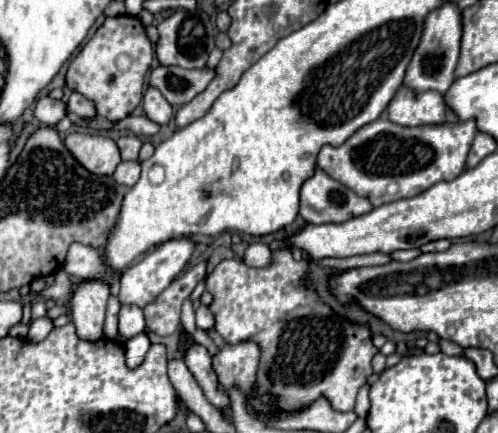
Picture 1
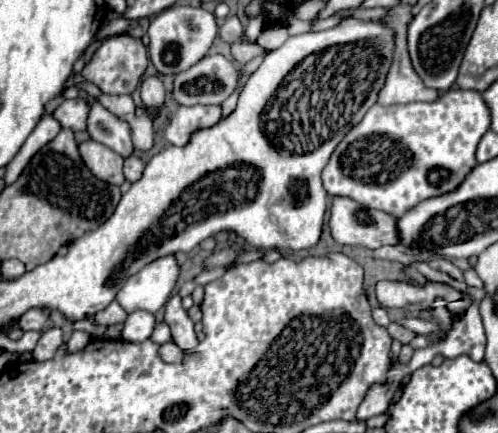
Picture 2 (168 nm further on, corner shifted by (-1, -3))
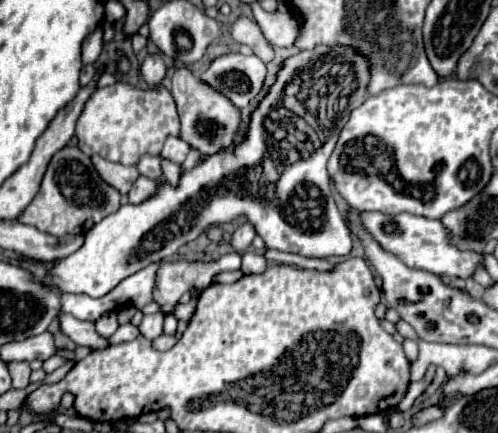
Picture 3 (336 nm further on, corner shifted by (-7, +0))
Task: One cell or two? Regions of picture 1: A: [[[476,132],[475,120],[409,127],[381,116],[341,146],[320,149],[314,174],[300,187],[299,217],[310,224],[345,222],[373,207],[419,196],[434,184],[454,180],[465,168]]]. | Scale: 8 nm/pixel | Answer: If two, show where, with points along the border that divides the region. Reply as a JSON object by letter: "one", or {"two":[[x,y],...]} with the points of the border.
{"A":{"two":[[317,167],[352,189],[358,195],[365,197],[373,206]]}}

